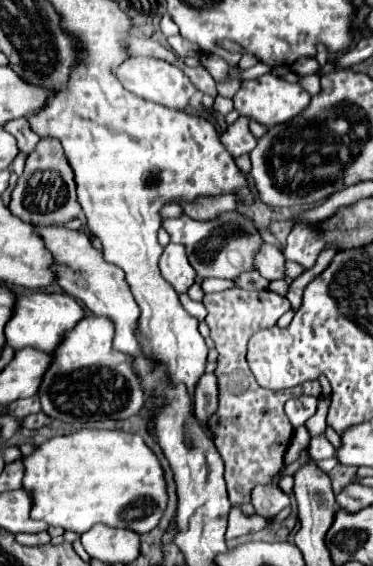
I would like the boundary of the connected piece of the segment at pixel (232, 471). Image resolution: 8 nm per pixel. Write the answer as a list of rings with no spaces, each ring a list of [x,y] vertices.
[[[226,289],[220,293],[204,295],[206,303],[206,323],[210,327],[210,337],[218,349],[216,359],[216,379],[220,389],[218,409],[208,419],[208,429],[214,435],[214,445],[218,447],[224,465],[226,465],[226,485],[232,507],[250,503],[250,491],[258,483],[270,483],[272,475],[282,467],[282,455],[290,443],[290,423],[284,415],[284,403],[290,397],[302,395],[320,395],[320,383],[306,381],[294,389],[270,391],[256,383],[252,371],[246,363],[246,345],[248,339],[270,325],[276,325],[282,313],[290,309],[286,297],[280,297],[274,291],[244,291],[244,289]]]

